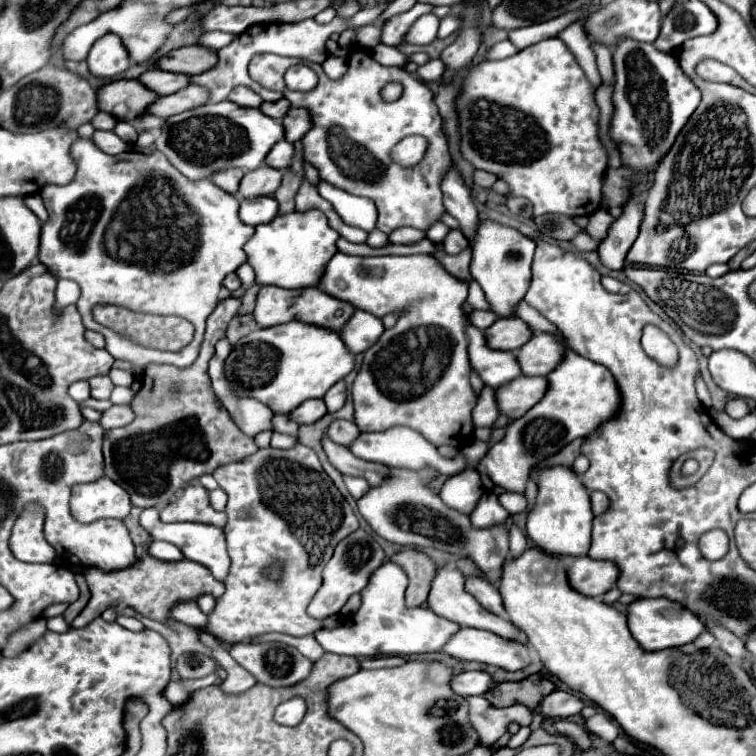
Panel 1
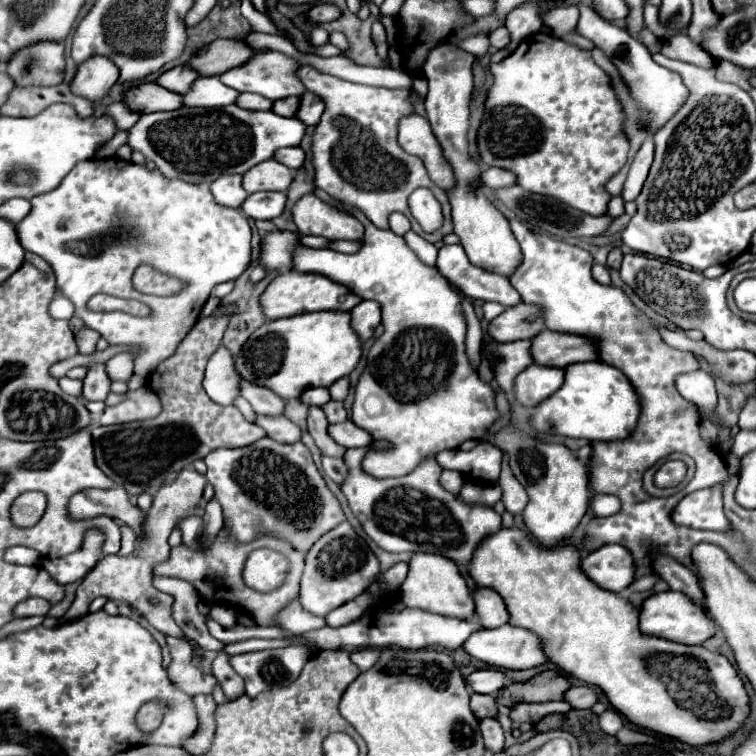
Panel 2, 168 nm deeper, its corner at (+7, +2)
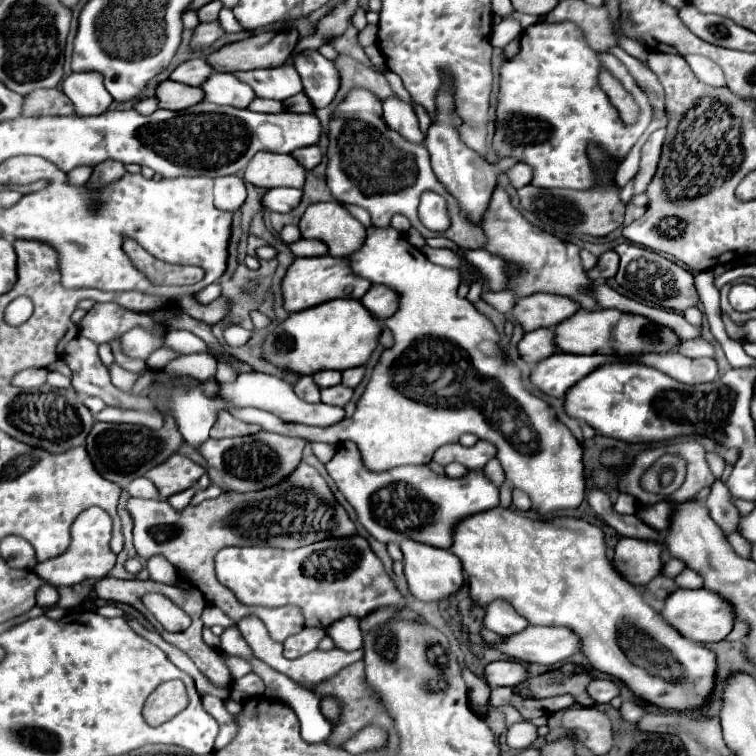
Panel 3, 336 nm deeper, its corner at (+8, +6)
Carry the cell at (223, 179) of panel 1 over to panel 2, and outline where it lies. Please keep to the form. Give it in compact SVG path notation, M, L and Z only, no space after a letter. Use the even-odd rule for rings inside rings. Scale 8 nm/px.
M218 177L216 181L210 183L212 195L216 199L216 203L226 205L226 207L234 207L238 209L244 201L244 197L248 197L248 193L242 189L242 177Z

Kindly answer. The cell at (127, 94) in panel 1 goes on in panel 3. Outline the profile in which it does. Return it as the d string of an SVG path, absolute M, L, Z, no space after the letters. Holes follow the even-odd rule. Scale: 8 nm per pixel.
M163 81L157 87L157 99L161 103L161 109L171 109L171 111L181 111L187 109L191 105L197 105L199 101L203 101L205 93L201 87L189 87L177 81Z

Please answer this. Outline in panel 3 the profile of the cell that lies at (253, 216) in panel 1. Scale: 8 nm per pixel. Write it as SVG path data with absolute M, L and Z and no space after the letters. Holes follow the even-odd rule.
M271 189L263 197L263 205L279 213L289 213L299 205L299 201L301 201L301 189Z

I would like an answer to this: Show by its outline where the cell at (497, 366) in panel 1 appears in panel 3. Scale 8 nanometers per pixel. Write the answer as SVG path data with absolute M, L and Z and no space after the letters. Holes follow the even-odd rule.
M535 329L531 333L525 333L519 343L519 355L527 363L539 363L555 351L555 329Z

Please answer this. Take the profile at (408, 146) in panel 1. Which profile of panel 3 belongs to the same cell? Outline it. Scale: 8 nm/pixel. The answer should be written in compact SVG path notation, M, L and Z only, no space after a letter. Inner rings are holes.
M387 97L383 101L383 119L391 129L401 133L407 141L421 143L425 139L423 133L419 131L419 121L413 107L403 103L399 97Z

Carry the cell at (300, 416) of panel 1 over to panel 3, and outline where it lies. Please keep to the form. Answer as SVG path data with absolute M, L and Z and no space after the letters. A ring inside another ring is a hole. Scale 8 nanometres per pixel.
M327 369L323 373L315 373L313 375L315 383L323 389L323 387L333 387L333 385L339 385L341 383L341 373L339 371L333 371L333 369Z

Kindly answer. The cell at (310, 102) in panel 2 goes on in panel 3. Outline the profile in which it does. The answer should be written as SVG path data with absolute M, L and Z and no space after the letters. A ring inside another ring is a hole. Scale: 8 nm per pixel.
M305 51L295 57L295 69L301 75L305 95L315 109L327 107L335 99L341 81L333 61L325 59L321 53Z

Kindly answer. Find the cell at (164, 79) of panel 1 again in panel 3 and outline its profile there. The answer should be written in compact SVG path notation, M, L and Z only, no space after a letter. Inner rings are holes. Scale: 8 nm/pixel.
M197 57L197 59L189 59L185 63L181 63L173 73L171 73L171 79L173 81L181 81L185 85L203 85L209 75L213 73L213 67L207 63L207 59L203 57Z

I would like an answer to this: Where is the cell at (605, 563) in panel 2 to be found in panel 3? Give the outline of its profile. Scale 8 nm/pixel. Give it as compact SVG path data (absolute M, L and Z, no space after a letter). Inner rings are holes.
M621 539L615 547L613 563L633 585L647 585L663 569L665 545L659 541Z

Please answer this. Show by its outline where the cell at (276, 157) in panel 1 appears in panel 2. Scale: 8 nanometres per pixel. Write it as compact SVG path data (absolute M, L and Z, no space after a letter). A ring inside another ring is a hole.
M292 147L292 149L278 149L274 153L274 159L280 161L282 165L288 165L290 169L298 169L304 163L304 151L300 147Z

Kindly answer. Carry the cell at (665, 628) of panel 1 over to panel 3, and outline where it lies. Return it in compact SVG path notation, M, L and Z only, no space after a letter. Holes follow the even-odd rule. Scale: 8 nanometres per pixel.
M677 589L673 591L667 599L665 599L665 607L661 611L663 619L673 625L683 637L691 639L691 641L723 641L735 623L735 615L733 615L733 607L729 605L729 601L721 599L717 593L709 591L709 589Z

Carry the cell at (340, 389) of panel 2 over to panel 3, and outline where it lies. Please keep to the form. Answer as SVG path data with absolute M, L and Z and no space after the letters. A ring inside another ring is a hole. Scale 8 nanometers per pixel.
M353 367L343 371L343 385L347 387L357 387L365 375L365 367Z

